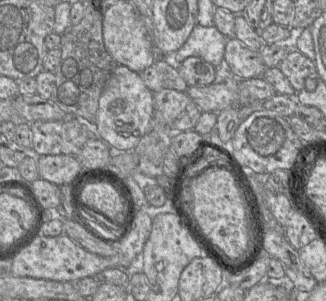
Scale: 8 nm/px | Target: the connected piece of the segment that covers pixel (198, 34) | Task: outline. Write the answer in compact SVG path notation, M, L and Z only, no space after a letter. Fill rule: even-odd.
M196 24L186 42L176 52L164 58L177 69L190 56L200 57L217 66L224 59L227 39L215 25Z

